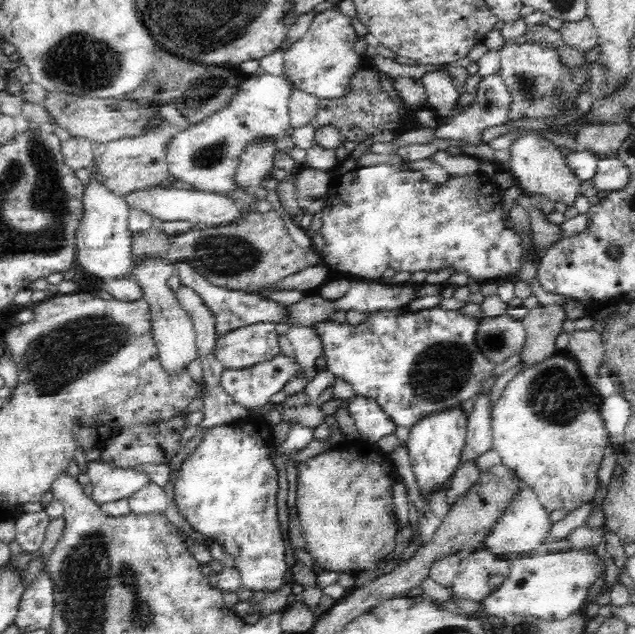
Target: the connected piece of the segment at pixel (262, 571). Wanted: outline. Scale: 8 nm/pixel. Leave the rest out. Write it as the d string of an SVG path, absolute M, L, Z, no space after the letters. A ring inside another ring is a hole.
M259 415L257 418L246 416L210 429L182 463L174 480L172 496L178 512L196 532L210 541L216 541L226 552L234 554L242 587L252 592L270 593L280 590L289 569L276 510L278 470L268 458L268 450L272 448L272 428L273 421L265 415Z

